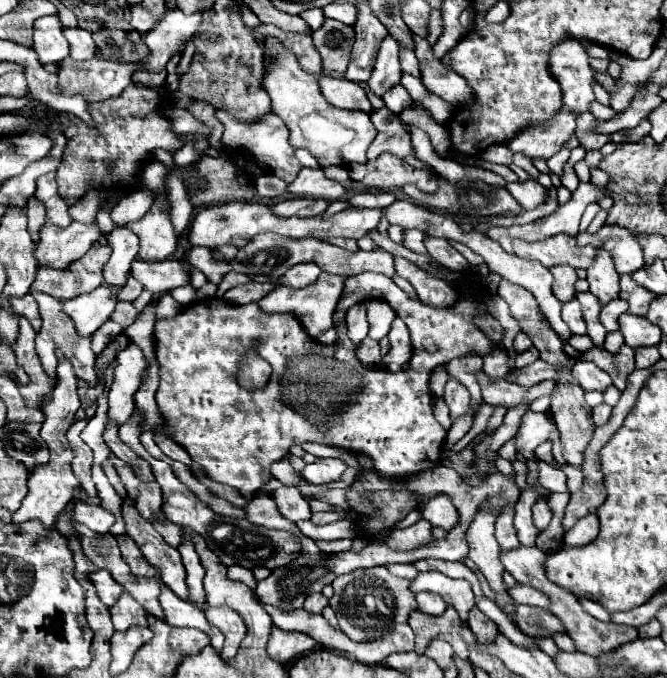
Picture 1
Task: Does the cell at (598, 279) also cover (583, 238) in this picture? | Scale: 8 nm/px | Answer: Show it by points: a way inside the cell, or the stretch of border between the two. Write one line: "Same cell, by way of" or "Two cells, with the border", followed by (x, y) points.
Two cells, with the border (598, 249), (605, 249), (608, 253), (611, 253), (611, 256), (613, 257), (615, 263), (615, 270), (620, 275)

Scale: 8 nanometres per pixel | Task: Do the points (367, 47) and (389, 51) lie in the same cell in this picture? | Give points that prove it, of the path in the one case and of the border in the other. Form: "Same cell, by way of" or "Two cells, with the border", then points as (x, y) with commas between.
Two cells, with the border (382, 97), (375, 96), (369, 90), (367, 82), (371, 77), (381, 42), (388, 35)

